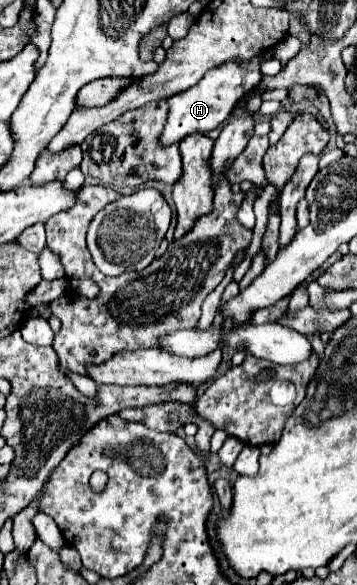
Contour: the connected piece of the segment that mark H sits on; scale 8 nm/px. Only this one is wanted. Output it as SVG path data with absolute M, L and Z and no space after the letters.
M265 52L265 54L259 54L255 58L251 58L249 62L243 62L241 66L237 66L235 62L229 62L225 66L219 66L217 70L209 70L209 74L203 76L203 80L181 92L181 94L175 94L171 96L167 102L169 102L169 116L167 116L167 122L165 122L165 128L159 136L159 144L161 146L171 146L171 144L179 144L183 138L191 136L191 134L209 134L213 128L217 128L221 122L227 120L227 116L231 114L235 102L249 90L253 88L257 82L261 82L263 74L259 70L259 64L263 60L271 60L273 54L271 52Z

